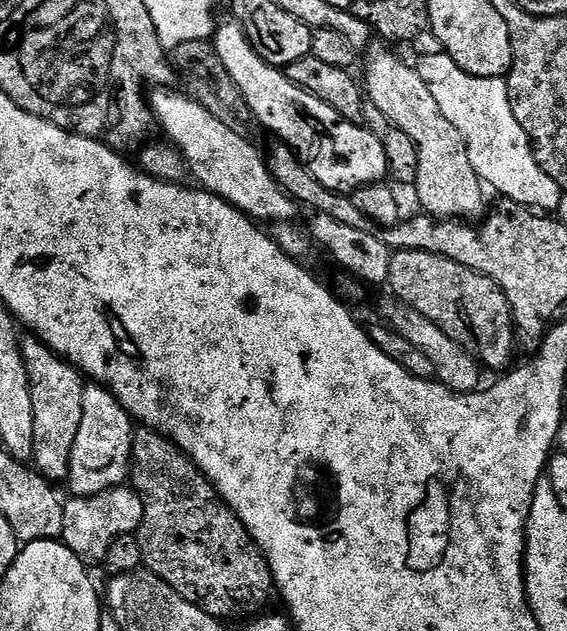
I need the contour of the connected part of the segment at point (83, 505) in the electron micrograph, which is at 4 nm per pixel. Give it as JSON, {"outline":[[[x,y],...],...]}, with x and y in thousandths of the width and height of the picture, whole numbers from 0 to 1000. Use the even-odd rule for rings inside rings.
{"outline":[[[228,769],[198,772],[173,784],[123,789],[115,797],[106,859],[116,861],[125,876],[139,881],[145,892],[178,895],[189,883],[189,870],[196,870],[196,864],[210,857],[210,851],[242,843],[250,826],[252,794],[245,781]]]}

